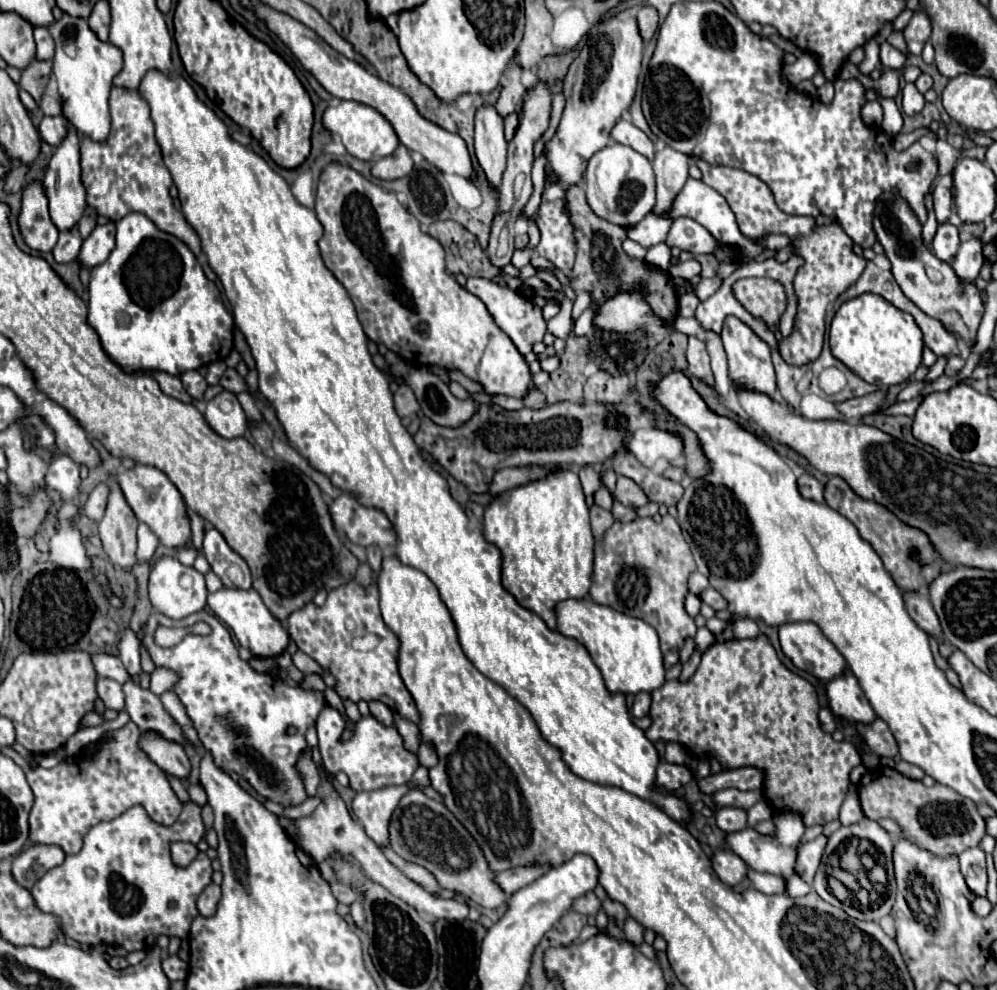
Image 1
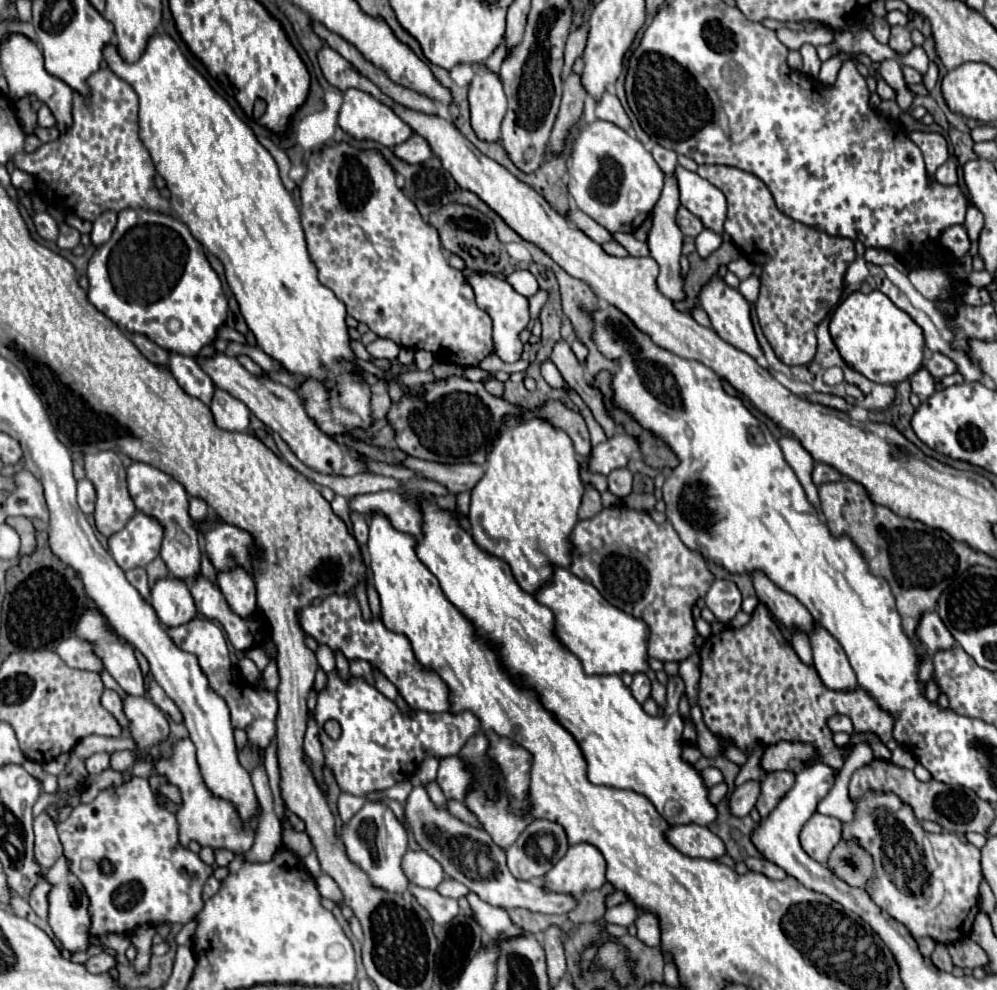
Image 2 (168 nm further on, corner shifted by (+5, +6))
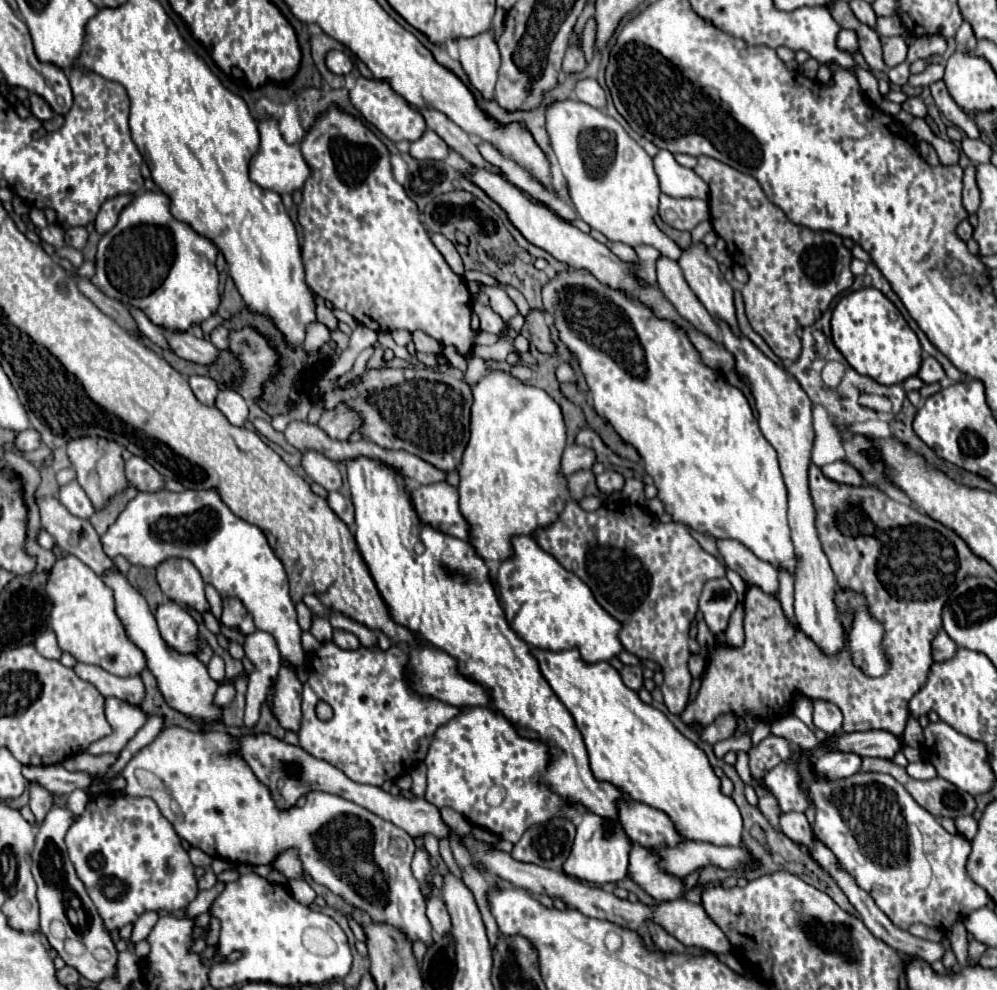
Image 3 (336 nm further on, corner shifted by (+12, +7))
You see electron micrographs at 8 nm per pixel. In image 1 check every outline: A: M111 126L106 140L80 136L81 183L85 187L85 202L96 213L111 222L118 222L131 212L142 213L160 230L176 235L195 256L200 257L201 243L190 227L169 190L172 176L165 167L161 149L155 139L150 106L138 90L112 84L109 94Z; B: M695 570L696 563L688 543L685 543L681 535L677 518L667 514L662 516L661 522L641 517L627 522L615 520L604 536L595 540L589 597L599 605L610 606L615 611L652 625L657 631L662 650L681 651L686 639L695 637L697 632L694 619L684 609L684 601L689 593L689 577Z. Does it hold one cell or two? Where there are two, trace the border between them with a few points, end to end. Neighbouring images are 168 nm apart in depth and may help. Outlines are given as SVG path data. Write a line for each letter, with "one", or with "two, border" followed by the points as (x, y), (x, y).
A: one
B: one

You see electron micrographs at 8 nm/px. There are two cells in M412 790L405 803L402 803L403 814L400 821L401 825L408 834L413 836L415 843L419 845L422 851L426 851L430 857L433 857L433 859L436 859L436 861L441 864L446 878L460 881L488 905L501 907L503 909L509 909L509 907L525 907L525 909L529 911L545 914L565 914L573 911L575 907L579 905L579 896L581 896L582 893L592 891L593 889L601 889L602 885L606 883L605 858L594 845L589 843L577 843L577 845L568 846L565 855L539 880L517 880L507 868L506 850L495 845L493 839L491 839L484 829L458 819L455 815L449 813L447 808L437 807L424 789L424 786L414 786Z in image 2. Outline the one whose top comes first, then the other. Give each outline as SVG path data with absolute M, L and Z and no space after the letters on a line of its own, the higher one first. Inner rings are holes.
M414 786L412 790L405 803L402 803L403 814L400 823L405 828L405 831L413 836L415 843L419 845L421 850L426 851L430 857L433 857L441 864L446 878L460 881L471 892L479 896L479 899L483 900L484 903L503 909L525 907L525 909L532 912L536 911L537 913L565 914L573 911L579 905L579 897L570 893L544 893L539 880L520 881L515 879L506 865L506 850L495 845L493 839L484 829L458 819L455 815L449 813L447 808L437 807L424 789L424 786Z
M577 843L568 849L539 882L544 893L563 892L581 896L585 891L601 889L606 883L606 862L594 845Z

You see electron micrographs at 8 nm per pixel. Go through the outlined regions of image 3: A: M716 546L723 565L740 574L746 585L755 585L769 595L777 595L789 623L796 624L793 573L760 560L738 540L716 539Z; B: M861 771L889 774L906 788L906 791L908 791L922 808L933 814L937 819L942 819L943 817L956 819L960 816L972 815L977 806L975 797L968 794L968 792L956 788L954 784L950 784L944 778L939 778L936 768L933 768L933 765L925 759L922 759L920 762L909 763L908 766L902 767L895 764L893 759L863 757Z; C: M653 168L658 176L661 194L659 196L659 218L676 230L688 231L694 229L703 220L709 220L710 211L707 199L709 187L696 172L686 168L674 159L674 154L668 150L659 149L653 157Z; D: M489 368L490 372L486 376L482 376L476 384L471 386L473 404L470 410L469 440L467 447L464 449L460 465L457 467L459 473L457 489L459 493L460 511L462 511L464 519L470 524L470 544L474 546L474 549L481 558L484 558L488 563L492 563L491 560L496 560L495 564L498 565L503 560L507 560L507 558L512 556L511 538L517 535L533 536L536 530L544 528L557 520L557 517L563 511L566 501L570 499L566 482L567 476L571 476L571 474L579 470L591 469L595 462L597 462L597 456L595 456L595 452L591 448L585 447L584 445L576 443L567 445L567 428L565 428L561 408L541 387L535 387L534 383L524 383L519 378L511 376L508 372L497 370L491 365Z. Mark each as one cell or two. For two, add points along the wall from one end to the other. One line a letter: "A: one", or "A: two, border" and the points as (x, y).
A: two, border (776, 567), (778, 581), (778, 595)
B: two, border (905, 767), (907, 773), (916, 779), (922, 780), (937, 777)
C: two, border (661, 193), (667, 193), (673, 197), (691, 197), (706, 200)
D: two, border (566, 444), (559, 462), (559, 471), (566, 477)

